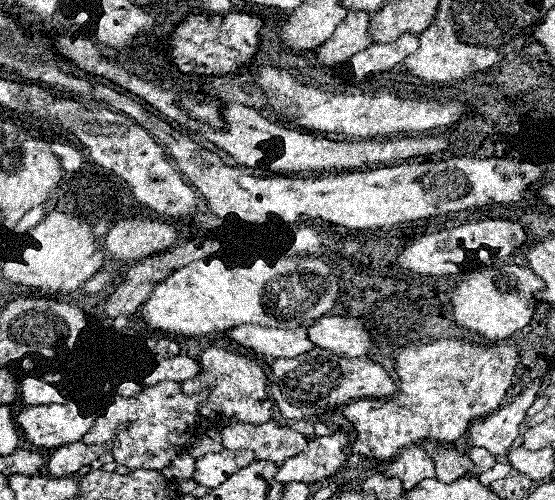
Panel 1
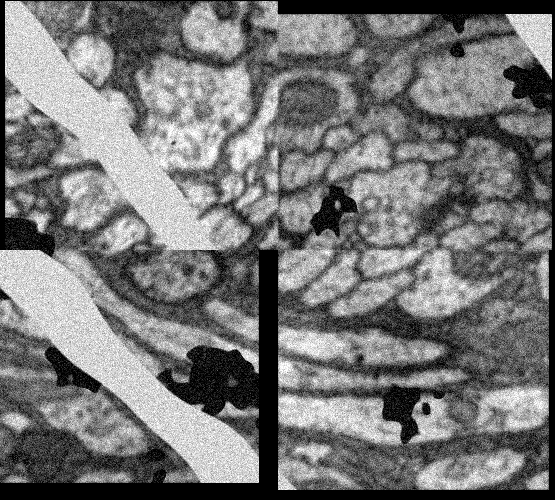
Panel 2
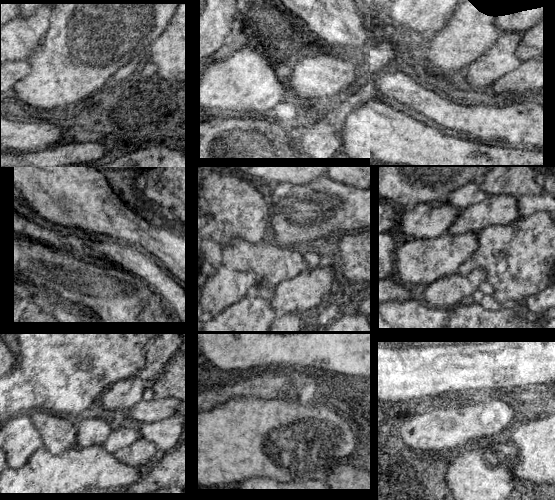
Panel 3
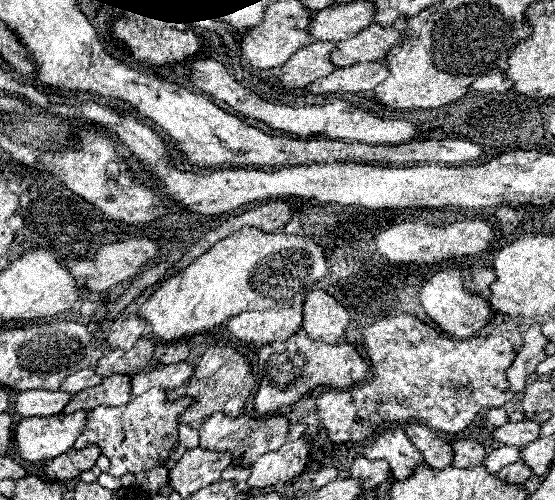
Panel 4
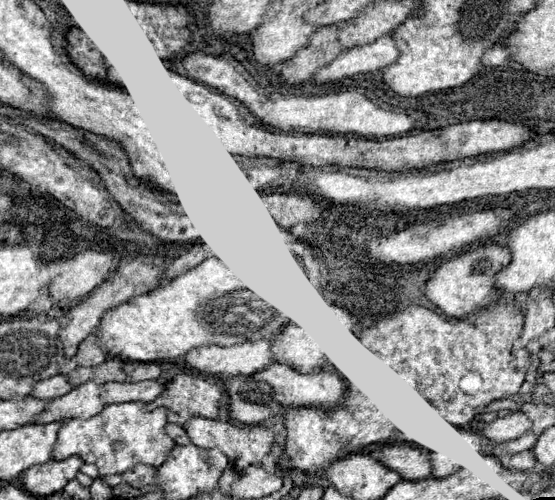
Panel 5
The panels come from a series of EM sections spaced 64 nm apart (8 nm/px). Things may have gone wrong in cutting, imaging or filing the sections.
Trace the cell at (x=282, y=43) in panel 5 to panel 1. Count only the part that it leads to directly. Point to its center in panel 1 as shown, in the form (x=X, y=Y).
(x=319, y=12)

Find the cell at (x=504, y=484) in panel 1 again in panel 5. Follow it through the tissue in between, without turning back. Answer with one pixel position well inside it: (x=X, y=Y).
(x=525, y=459)

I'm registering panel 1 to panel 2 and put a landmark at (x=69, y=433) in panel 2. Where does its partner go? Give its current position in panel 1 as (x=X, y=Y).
(x=112, y=176)

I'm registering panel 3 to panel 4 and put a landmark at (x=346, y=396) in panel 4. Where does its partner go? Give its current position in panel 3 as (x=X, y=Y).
(x=361, y=236)

